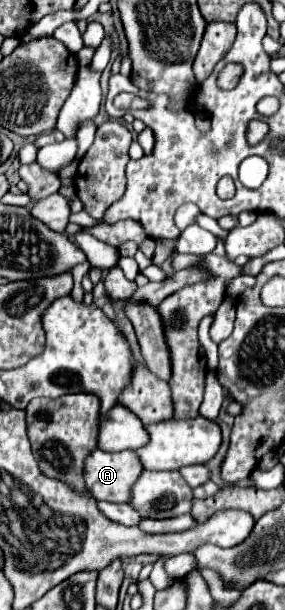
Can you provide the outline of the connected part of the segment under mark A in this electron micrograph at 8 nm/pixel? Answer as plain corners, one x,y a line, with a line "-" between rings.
96,449
90,453
84,461
84,485
86,491
96,499
96,501
110,501
110,503
126,503
128,501
128,491
132,489
132,483
136,483
140,471
140,461
136,459
134,451
120,451
120,453
106,453

